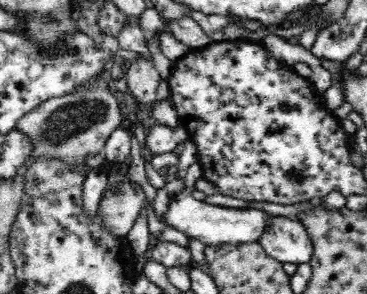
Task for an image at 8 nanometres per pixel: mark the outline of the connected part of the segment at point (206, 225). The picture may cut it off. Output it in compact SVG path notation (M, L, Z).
M198 162L188 168L183 192L171 197L165 222L203 243L241 243L246 240L257 242L257 237L261 235L261 227L269 215L258 210L216 207L206 204L203 200L193 198L193 190L196 189L195 183L202 175L203 168Z

